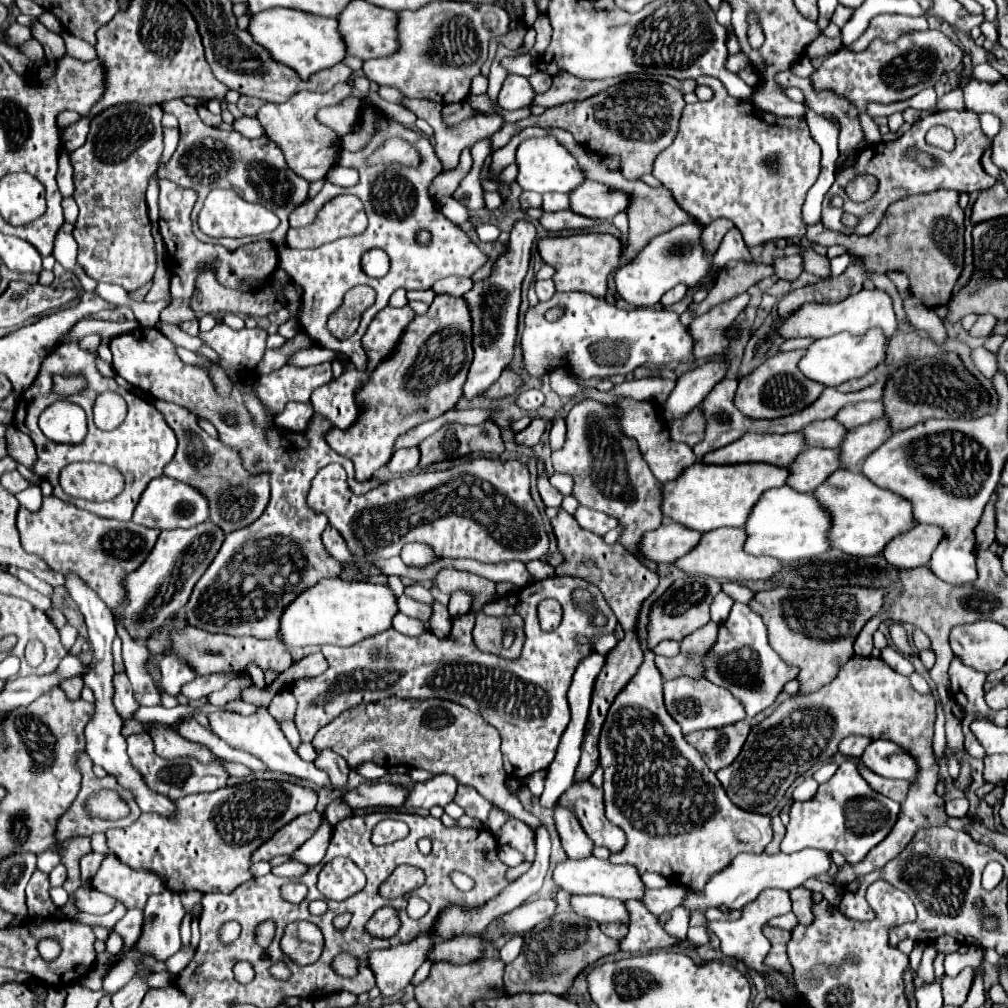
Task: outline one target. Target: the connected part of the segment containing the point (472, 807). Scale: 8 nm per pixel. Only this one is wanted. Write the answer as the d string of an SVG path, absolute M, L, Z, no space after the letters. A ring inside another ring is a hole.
M458 786L458 792L456 792L454 802L458 806L462 806L468 816L478 818L482 822L488 820L490 810L492 810L492 804L476 788L472 788L472 786Z

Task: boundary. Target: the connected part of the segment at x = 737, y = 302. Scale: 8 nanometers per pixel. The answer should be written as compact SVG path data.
M744 292L738 298L732 298L716 308L712 308L708 314L698 316L688 326L690 336L694 338L694 358L714 358L722 356L726 352L728 340L724 336L724 330L732 324L732 320L746 308L750 296Z

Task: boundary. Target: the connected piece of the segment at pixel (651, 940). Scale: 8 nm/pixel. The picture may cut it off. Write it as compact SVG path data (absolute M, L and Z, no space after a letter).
M628 900L625 902L630 913L630 930L620 940L620 950L634 952L634 954L646 954L652 950L662 950L674 946L678 940L668 936L664 928L658 924L656 916L650 914L642 902Z

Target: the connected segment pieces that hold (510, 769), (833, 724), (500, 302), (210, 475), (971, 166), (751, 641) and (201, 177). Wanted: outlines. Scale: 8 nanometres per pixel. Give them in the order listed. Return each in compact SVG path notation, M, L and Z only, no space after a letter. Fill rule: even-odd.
M554 576L554 578L540 580L540 582L532 582L524 588L520 588L516 594L508 594L506 598L500 598L496 602L486 602L482 606L482 612L490 614L490 616L520 614L524 618L524 622L526 622L526 642L524 642L520 658L516 658L516 660L508 660L508 658L502 658L502 656L496 656L496 654L490 654L490 652L482 652L482 650L476 648L476 644L472 640L472 628L474 628L474 618L476 618L474 610L470 610L464 616L454 618L452 620L452 632L446 638L438 638L430 630L412 638L412 636L404 636L398 630L390 628L390 630L384 630L382 634L376 634L374 638L366 638L366 642L358 642L358 646L348 646L348 648L324 646L322 654L326 656L330 668L320 676L302 678L302 680L292 684L292 692L298 700L296 728L300 732L302 742L312 742L314 734L322 726L332 722L346 708L352 708L360 702L376 702L376 700L388 698L388 696L398 696L398 698L444 698L444 700L452 700L460 706L466 706L472 712L478 712L488 724L492 724L500 732L500 736L502 736L502 754L504 754L504 770L510 778L524 780L530 774L544 770L544 766L550 766L550 762L554 760L558 742L562 738L562 730L566 730L566 722L570 722L570 708L568 708L566 692L568 692L574 668L590 652L590 646L580 644L576 638L578 636L594 636L598 632L610 634L616 626L616 616L612 614L612 610L604 602L604 596L598 596L598 612L602 612L606 616L606 624L604 626L594 626L588 606L578 608L574 604L572 592L576 588L582 588L582 590L588 590L588 592L598 592L598 588L594 588L586 580L570 578L570 576L564 576L564 578ZM546 598L554 598L564 606L562 624L552 632L544 632L540 628L538 614L536 614L538 604ZM372 646L384 648L382 652L386 652L390 656L374 658L370 654Z
M854 656L840 670L834 682L808 696L790 696L766 720L752 726L738 758L730 766L718 770L716 776L728 798L738 808L756 814L770 814L782 802L786 790L798 776L802 776L818 762L828 762L828 758L838 752L838 744L842 742L842 738L860 734L868 738L886 738L898 746L904 746L904 750L918 762L918 778L910 782L910 794L902 802L902 810L898 814L894 830L874 850L870 850L870 854L866 854L866 858L858 862L858 866L848 866L846 862L836 872L834 886L844 888L856 876L878 870L896 854L900 854L912 840L916 830L950 824L950 828L964 831L971 823L967 817L960 819L946 816L944 802L934 792L938 780L938 764L932 752L934 720L934 698L930 694L918 694L912 688L910 680L894 672L882 658Z
M516 222L510 232L510 244L496 258L492 272L482 282L474 282L472 290L468 290L462 298L470 306L472 318L472 348L474 360L468 372L468 380L464 384L464 398L478 398L484 390L488 390L502 374L502 370L510 364L514 354L514 342L518 332L518 306L520 306L520 284L528 270L530 248L536 238L536 228L528 222Z
M154 402L158 410L164 414L164 420L168 426L176 432L178 438L178 450L174 460L164 468L164 474L186 482L188 486L194 486L198 492L206 494L208 506L210 506L210 522L220 526L226 534L234 532L238 528L250 526L254 520L262 516L270 502L270 476L264 472L264 476L250 474L240 458L240 450L234 450L234 446L224 446L224 442L210 438L196 422L196 414L170 402Z
M946 110L946 112L936 112L936 114L930 114L922 120L918 120L916 124L912 124L912 128L902 134L898 140L894 142L878 142L878 144L870 144L866 148L862 148L854 160L852 166L846 166L842 170L836 172L836 182L832 184L832 188L828 190L826 198L824 198L824 206L822 206L822 224L828 228L828 230L834 230L834 232L842 232L842 234L858 234L858 236L868 236L870 232L874 232L874 228L878 226L878 222L882 220L882 214L886 212L886 208L900 200L900 198L906 198L906 196L912 196L912 194L922 194L922 192L934 192L934 190L940 190L940 188L950 188L950 190L964 190L964 192L974 192L974 190L988 190L990 186L996 184L996 178L990 178L982 166L980 166L980 156L982 152L986 150L986 146L990 144L990 138L982 132L980 128L980 122L978 122L978 114L970 112L970 110ZM932 126L948 126L954 136L956 136L956 146L952 152L944 152L944 150L938 150L938 148L930 148L924 140L926 132L932 128ZM906 150L922 150L926 154L930 154L934 158L934 166L932 168L926 168L922 164L918 164L914 158L910 158L906 154ZM858 174L872 174L878 178L878 192L864 204L856 204L856 214L862 218L862 222L856 226L856 228L846 228L840 218L842 214L848 210L848 204L844 204L842 208L830 208L828 206L828 198L832 196L840 196L840 198L846 198L844 194L844 186L848 180L852 180L854 176Z
M734 602L728 618L718 626L718 640L706 652L702 662L704 678L728 688L744 704L748 718L754 718L758 712L772 706L784 684L798 674L796 668L786 666L782 658L770 648L762 618L740 602Z
M182 100L164 102L162 110L170 112L178 118L180 144L178 144L172 160L164 168L158 170L158 176L166 178L170 182L178 182L178 186L182 186L182 188L192 188L192 190L204 194L204 198L208 196L208 192L212 188L234 188L244 200L262 202L262 204L270 206L270 210L274 210L274 214L280 218L280 226L270 234L270 242L274 246L282 246L286 230L288 230L288 214L306 200L308 182L304 178L300 178L298 174L294 174L288 166L284 166L284 156L282 156L282 150L278 148L278 144L274 144L268 136L250 140L234 130L210 128L198 118L196 108L184 104ZM226 158L232 160L232 168L228 168L228 170L222 168L222 162L226 162ZM234 162L244 162L252 168L244 176L242 170L240 172L234 170Z

